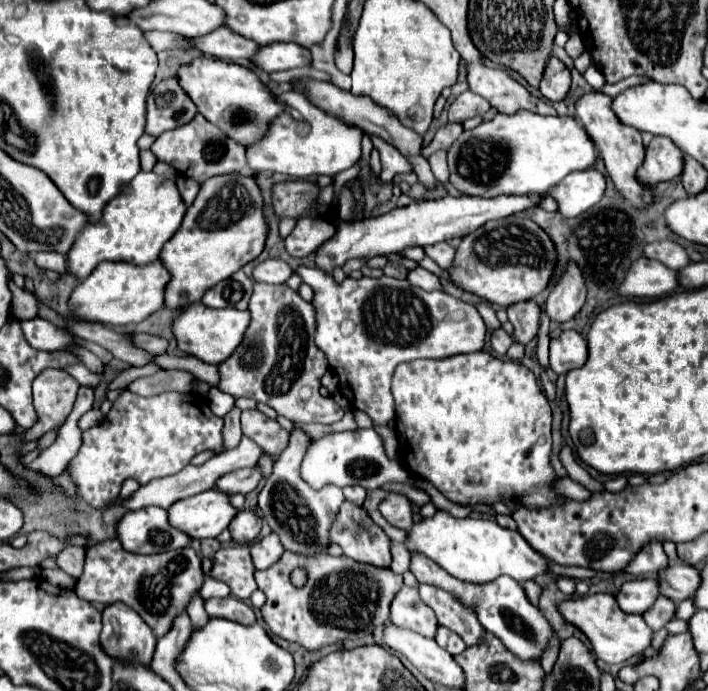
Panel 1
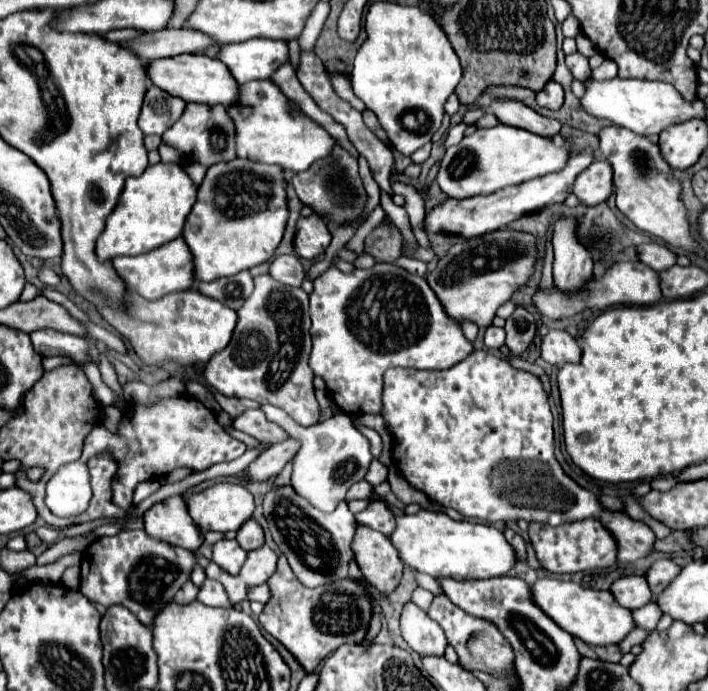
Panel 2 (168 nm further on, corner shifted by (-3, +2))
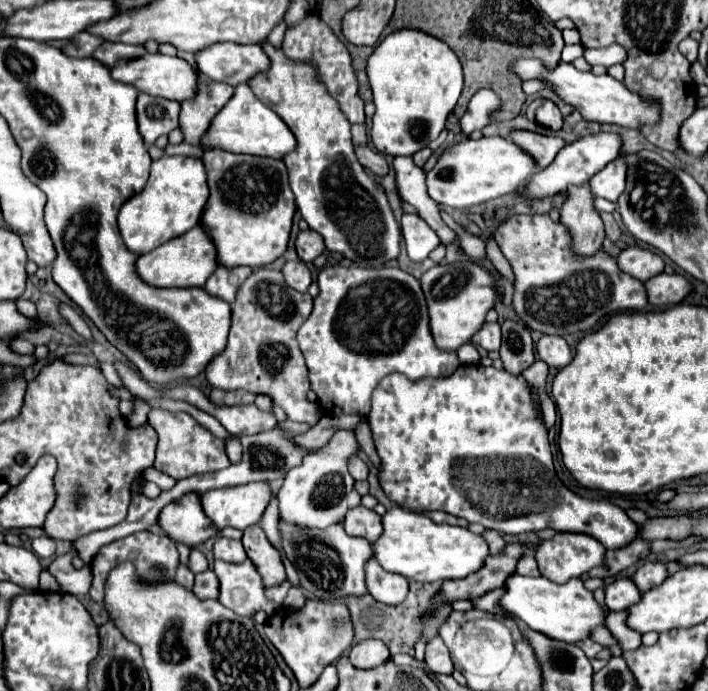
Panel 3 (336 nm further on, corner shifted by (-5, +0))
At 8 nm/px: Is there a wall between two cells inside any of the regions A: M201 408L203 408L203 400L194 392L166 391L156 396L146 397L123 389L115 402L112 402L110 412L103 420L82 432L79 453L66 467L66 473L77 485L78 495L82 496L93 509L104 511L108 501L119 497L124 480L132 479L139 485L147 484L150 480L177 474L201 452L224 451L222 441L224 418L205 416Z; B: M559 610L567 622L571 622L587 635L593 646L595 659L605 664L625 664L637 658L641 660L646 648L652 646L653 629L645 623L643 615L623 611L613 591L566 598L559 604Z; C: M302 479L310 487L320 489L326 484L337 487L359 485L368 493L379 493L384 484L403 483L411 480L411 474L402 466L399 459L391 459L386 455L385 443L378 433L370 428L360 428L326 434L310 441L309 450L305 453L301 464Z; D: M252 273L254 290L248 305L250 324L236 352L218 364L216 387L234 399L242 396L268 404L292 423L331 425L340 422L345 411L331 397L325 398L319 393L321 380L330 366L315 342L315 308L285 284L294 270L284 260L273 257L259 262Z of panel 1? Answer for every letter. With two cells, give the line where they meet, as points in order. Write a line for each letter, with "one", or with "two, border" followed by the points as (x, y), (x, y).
A: one
B: one
C: one
D: two, border (254, 281), (276, 284), (284, 283)

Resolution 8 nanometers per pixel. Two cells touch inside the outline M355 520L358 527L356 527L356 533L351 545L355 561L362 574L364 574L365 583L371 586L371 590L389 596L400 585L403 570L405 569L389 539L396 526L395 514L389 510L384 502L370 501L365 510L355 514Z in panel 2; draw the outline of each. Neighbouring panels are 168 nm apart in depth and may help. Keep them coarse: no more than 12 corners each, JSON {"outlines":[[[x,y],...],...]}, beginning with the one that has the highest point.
{"outlines":[[[382,501],[355,514],[358,525],[384,536],[395,530],[395,514]],[[358,525],[351,547],[364,581],[384,596],[405,567],[389,536]]]}

